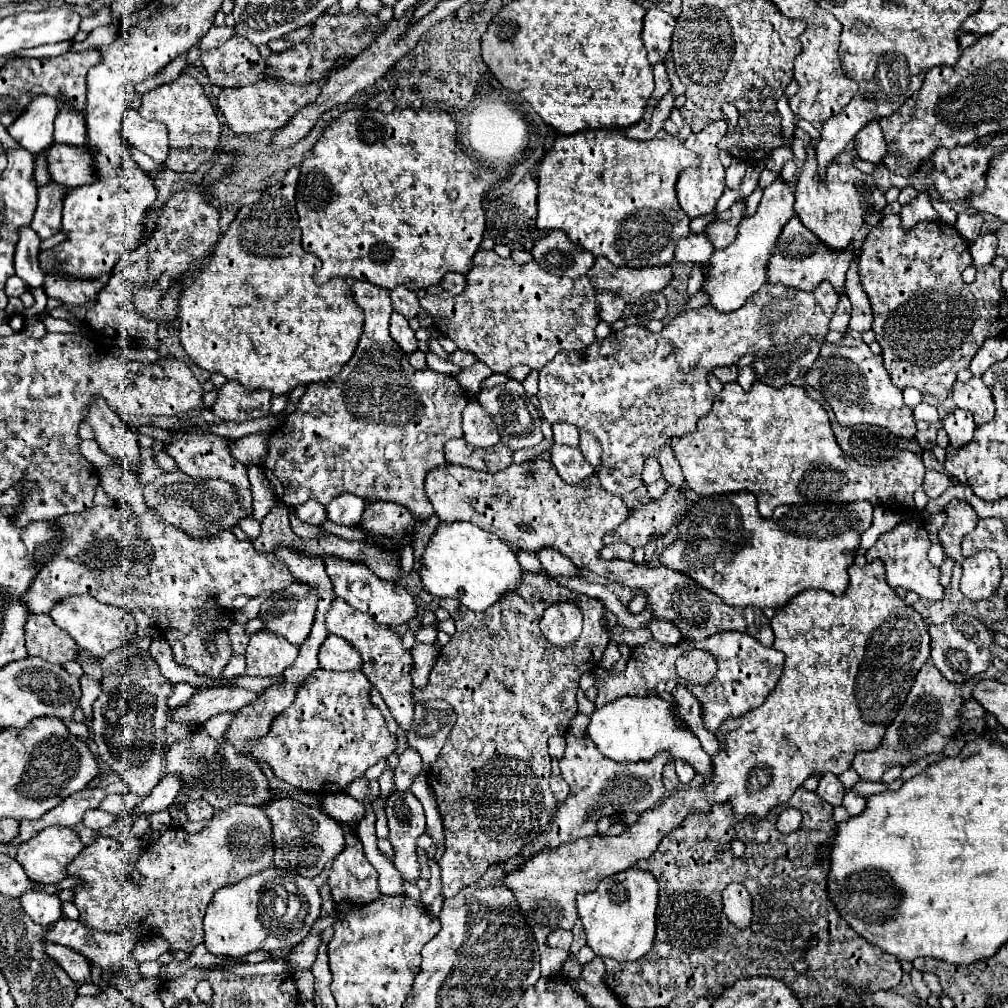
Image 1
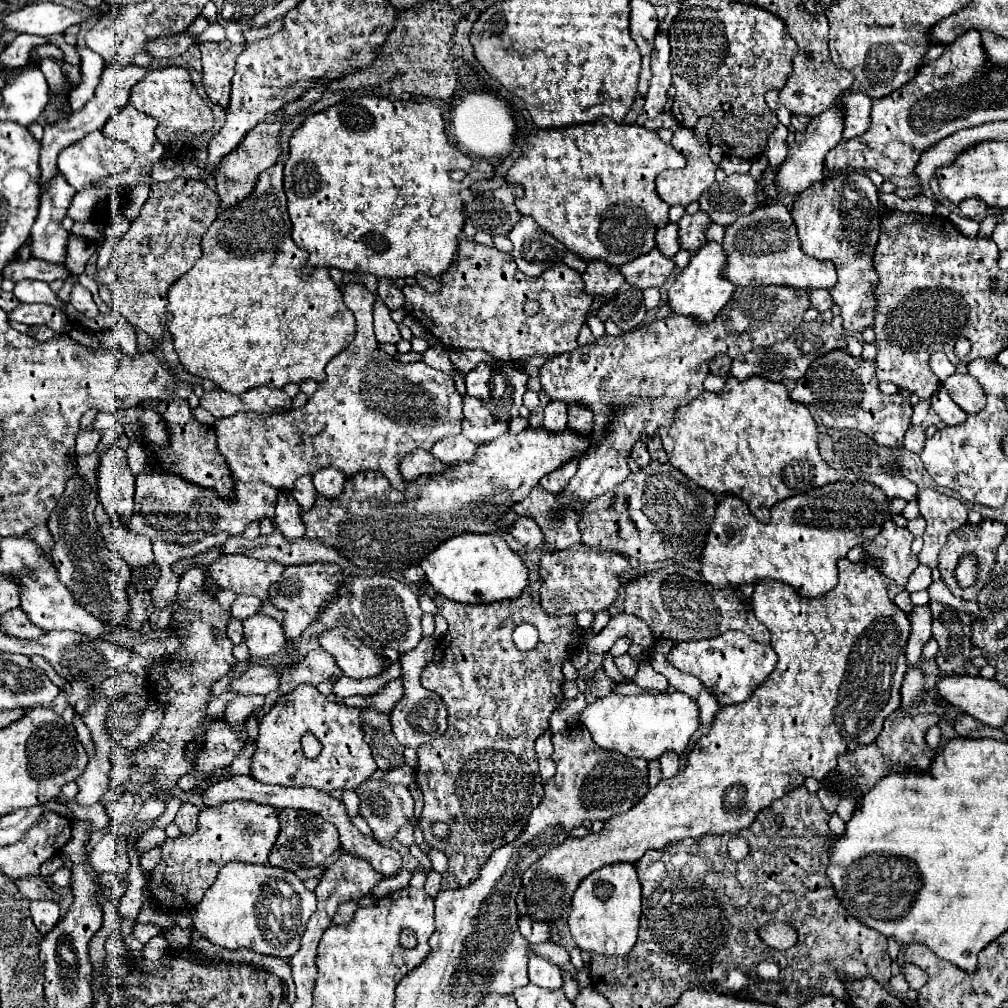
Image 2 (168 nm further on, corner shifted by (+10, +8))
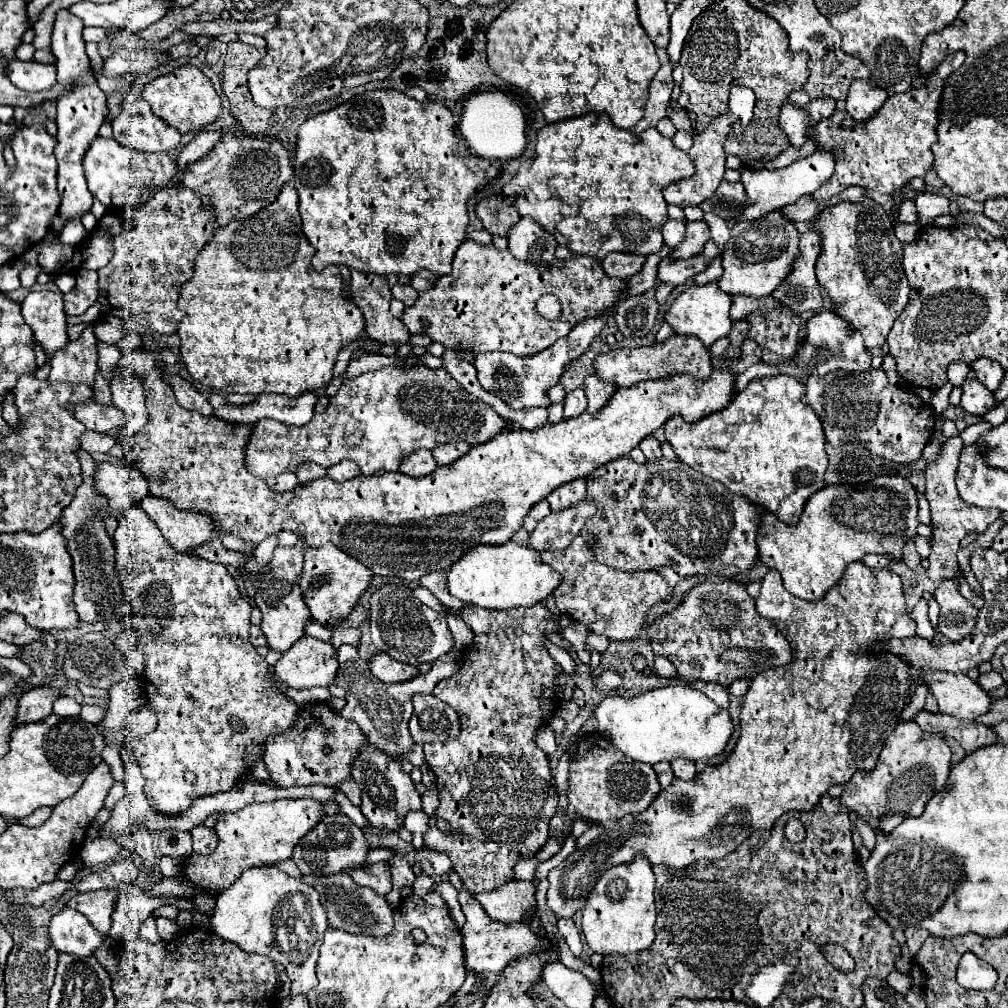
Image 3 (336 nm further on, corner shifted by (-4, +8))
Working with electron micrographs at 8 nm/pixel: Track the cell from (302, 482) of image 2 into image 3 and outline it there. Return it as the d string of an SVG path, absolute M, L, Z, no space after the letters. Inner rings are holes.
M302 464L296 472L298 476L298 482L300 484L308 484L312 480L318 480L318 478L324 478L326 476L326 468L320 468L318 464Z

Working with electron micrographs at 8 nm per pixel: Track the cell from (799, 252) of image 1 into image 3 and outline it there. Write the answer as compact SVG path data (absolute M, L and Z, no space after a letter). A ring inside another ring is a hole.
M774 210L758 220L742 220L740 224L734 224L722 254L724 274L718 278L718 286L728 294L744 294L754 298L770 296L792 272L798 256L798 242L798 228L784 216L782 210Z

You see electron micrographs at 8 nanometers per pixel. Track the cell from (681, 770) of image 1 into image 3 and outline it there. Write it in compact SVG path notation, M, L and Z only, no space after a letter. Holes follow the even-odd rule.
M676 758L672 762L672 770L674 770L676 778L680 778L680 780L692 780L696 776L694 762L692 760L686 760L686 758Z

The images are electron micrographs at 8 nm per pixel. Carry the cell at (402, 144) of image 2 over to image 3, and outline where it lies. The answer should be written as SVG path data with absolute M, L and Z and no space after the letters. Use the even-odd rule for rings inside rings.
M374 90L364 92L360 96L354 96L352 100L344 102L342 106L316 114L310 120L306 120L298 128L298 142L296 142L296 158L294 158L294 188L300 196L300 216L302 216L302 232L306 234L308 242L316 248L316 256L312 258L312 266L316 272L322 272L326 266L348 266L352 270L370 272L370 274L406 274L412 276L420 270L430 270L436 276L444 276L452 270L452 258L458 250L458 246L466 240L466 226L468 226L468 208L466 202L470 194L482 186L484 182L494 180L500 176L500 162L482 160L480 156L474 156L456 134L456 120L448 104L438 100L412 100L406 94L398 90Z

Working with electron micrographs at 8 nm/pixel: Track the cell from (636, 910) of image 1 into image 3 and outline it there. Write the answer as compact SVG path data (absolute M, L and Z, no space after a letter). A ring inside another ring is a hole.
M644 856L606 870L582 910L582 934L586 944L598 954L632 954L650 948L654 942L654 922L654 874Z

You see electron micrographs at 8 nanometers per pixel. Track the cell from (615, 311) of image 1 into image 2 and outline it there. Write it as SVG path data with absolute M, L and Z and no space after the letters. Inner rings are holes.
M592 260L588 262L586 270L582 272L586 292L590 296L604 296L612 298L616 290L624 284L624 276L618 268L612 268L610 264L604 264L604 260Z

